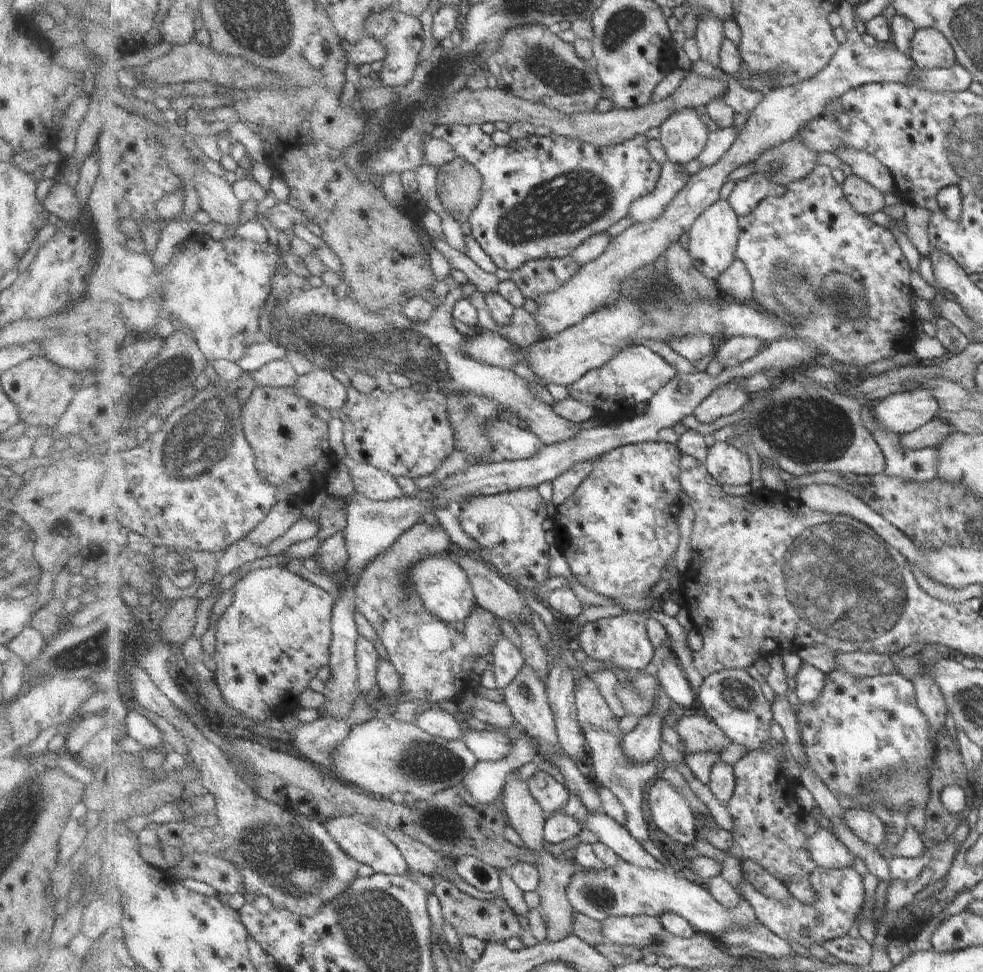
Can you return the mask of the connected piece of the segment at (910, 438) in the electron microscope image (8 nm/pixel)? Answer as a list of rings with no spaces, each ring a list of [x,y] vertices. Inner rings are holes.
[[[933,417],[929,422],[914,431],[902,434],[900,436],[900,447],[903,451],[937,447],[942,440],[945,440],[945,438],[955,432],[957,431],[950,427],[948,422],[939,417]]]

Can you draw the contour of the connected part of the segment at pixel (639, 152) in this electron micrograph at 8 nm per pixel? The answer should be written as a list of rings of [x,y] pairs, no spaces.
[[[437,125],[431,137],[451,144],[459,157],[466,158],[481,173],[484,191],[469,220],[472,236],[497,268],[516,271],[529,261],[562,259],[572,255],[586,240],[607,232],[621,218],[630,216],[632,204],[651,195],[663,171],[649,152],[647,136],[639,135],[616,145],[597,146],[579,137],[551,132],[549,137],[530,134],[508,145],[497,146],[480,125]]]

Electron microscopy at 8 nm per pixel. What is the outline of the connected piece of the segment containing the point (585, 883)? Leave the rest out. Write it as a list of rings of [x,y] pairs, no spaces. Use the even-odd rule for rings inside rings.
[[[621,860],[617,865],[605,867],[603,869],[586,869],[577,871],[571,878],[567,887],[567,894],[575,913],[581,913],[594,918],[599,922],[604,922],[609,917],[636,917],[649,915],[660,918],[665,913],[675,913],[687,919],[700,934],[711,936],[718,941],[718,936],[725,931],[730,931],[739,925],[758,925],[758,914],[753,905],[747,900],[740,900],[739,906],[733,910],[725,908],[704,884],[695,879],[680,877],[672,871],[654,871],[642,869],[636,864]]]

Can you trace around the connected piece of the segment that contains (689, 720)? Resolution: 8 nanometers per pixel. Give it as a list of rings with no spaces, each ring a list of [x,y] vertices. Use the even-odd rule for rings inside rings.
[[[702,712],[692,713],[678,720],[674,729],[680,734],[682,744],[689,753],[722,752],[732,740],[720,726]]]

